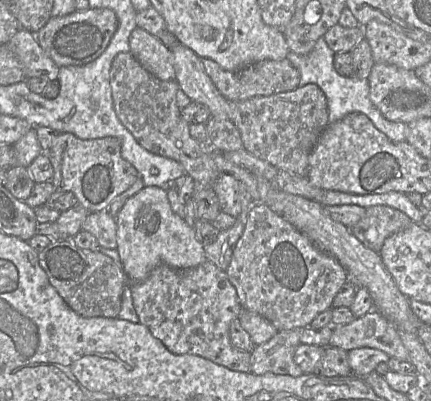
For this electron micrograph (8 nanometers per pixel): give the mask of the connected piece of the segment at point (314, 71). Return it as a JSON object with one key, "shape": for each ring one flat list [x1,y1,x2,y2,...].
{"shape":[[322,36,317,40,313,50,309,54,298,55,290,51,286,58,300,73,298,86,313,83,318,85,325,94,328,105,329,123,334,123,350,113,359,112,366,115,374,126,390,140,394,142,405,142,408,136,407,124,386,119,370,100,368,79,340,75,334,68,334,55,335,52,329,48]]}

